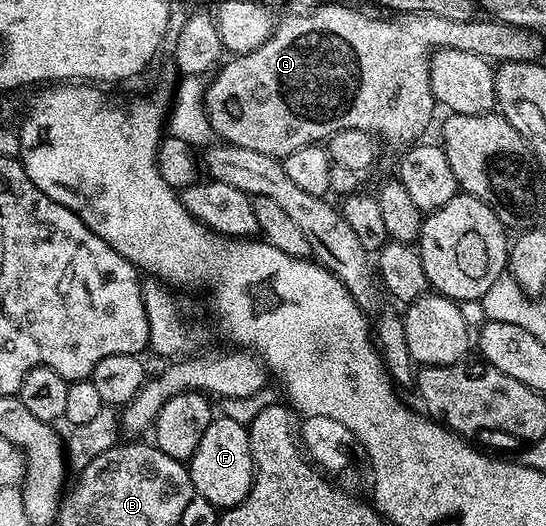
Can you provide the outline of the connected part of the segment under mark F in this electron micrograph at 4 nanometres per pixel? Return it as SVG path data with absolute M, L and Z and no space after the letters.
M223 416L213 417L210 428L202 436L202 441L187 463L190 480L198 492L210 505L227 508L242 504L252 487L252 457L248 427Z

